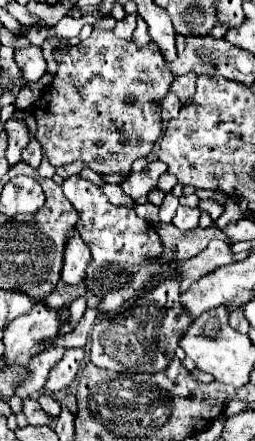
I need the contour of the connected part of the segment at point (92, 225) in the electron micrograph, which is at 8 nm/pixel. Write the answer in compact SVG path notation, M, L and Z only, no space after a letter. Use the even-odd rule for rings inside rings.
M71 175L63 181L63 193L71 201L71 205L79 213L79 221L75 225L77 233L83 237L83 241L91 249L91 263L87 267L87 279L83 281L87 291L91 291L95 297L99 297L99 313L115 313L123 303L129 301L129 289L143 291L145 285L149 285L159 275L173 275L175 271L181 275L181 293L185 293L191 283L205 277L213 269L227 265L233 261L233 253L227 243L223 241L211 241L199 255L187 259L187 261L175 261L175 263L159 263L163 255L163 245L157 235L157 231L137 213L129 207L117 207L113 205L97 185L91 181Z

